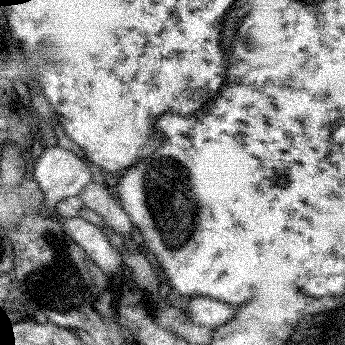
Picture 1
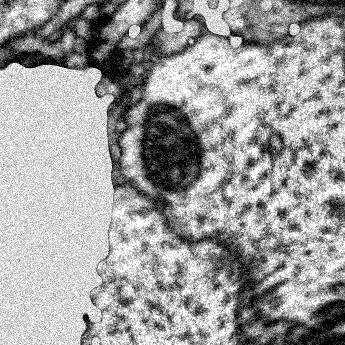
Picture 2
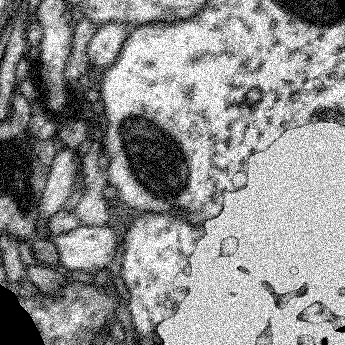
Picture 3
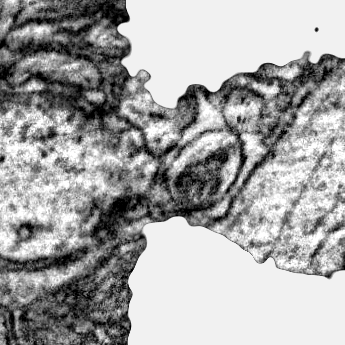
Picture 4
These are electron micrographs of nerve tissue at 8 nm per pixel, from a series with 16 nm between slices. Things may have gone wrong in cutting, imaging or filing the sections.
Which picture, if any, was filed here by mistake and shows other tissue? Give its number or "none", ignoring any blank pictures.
4

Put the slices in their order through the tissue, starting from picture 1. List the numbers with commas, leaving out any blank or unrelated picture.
1, 3, 2

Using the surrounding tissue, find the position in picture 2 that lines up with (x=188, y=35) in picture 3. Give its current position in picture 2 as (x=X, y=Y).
(x=250, y=58)

